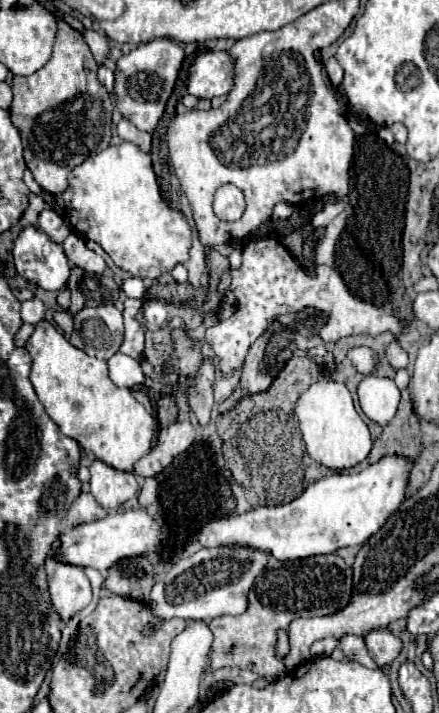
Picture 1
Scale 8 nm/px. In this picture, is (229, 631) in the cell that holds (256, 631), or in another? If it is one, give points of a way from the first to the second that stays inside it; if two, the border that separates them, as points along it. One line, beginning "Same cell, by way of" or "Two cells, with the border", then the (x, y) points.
Same cell, by way of (242, 634)

